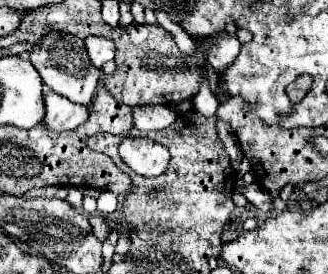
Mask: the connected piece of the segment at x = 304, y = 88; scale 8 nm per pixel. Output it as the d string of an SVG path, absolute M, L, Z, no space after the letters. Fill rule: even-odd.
M305 74L297 77L287 86L287 95L293 104L299 103L304 98L310 90L312 82L311 76Z

